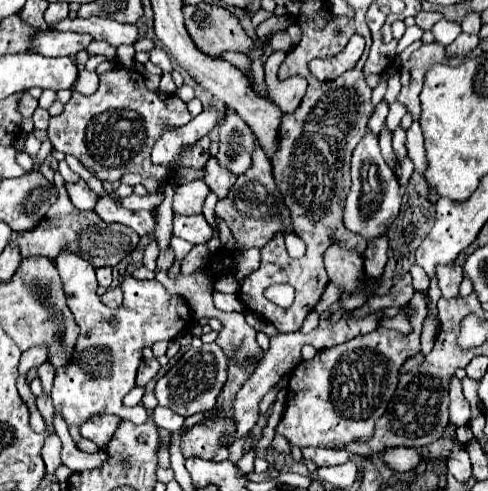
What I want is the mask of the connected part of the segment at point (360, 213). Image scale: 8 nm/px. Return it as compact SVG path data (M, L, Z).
M367 130L363 140L357 144L353 158L351 158L351 190L345 202L345 226L351 232L361 234L363 238L371 240L379 234L383 234L389 224L397 218L401 208L401 194L399 194L399 182L395 178L395 172L387 166L387 162L381 156L379 150L379 138Z

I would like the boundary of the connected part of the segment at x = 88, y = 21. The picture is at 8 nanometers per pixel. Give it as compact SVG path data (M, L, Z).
M65 18L57 24L53 24L55 30L71 30L71 32L87 32L95 40L105 40L113 46L133 46L137 42L139 30L135 24L121 24L107 18Z

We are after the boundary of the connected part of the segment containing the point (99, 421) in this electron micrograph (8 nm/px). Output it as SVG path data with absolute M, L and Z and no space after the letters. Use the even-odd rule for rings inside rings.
M107 414L107 416L93 416L89 422L85 422L79 430L83 438L93 440L95 444L99 444L101 450L107 448L107 444L111 442L111 436L115 434L115 428L119 428L121 418Z

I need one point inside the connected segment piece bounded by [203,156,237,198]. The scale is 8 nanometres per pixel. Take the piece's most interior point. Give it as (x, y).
(220, 181)

